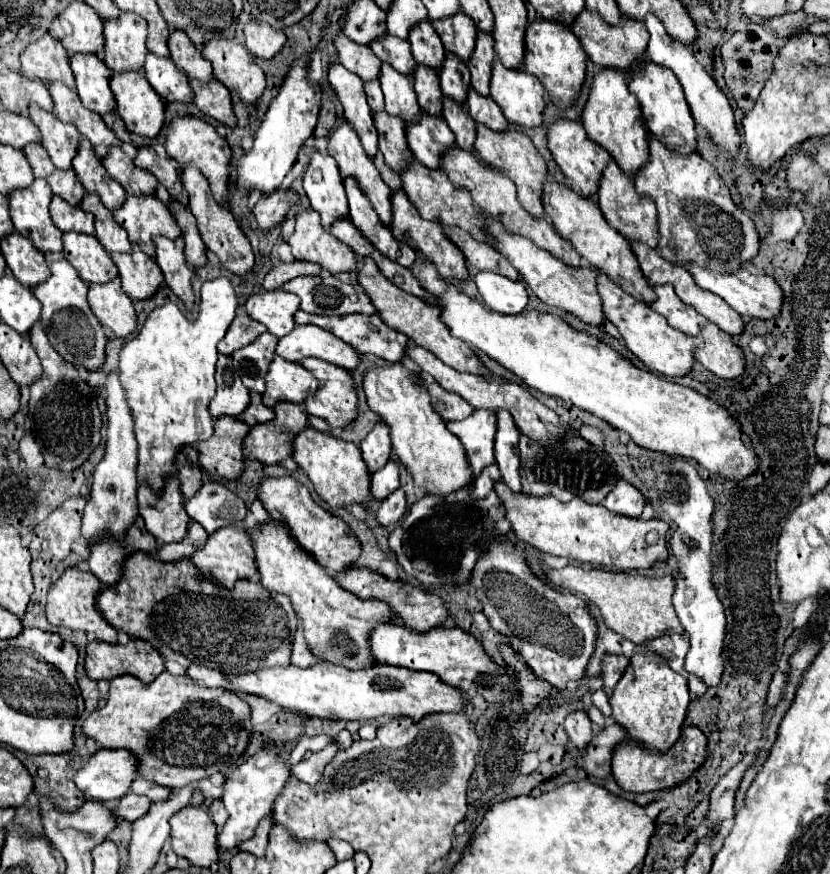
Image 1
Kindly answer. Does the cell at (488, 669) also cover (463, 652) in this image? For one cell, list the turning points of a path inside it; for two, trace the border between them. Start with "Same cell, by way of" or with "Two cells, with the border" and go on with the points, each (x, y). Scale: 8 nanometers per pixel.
Same cell, by way of (469, 659)

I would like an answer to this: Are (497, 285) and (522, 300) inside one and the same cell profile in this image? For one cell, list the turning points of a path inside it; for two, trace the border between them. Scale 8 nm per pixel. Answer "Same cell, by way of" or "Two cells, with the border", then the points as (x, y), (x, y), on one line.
Same cell, by way of (511, 292)

